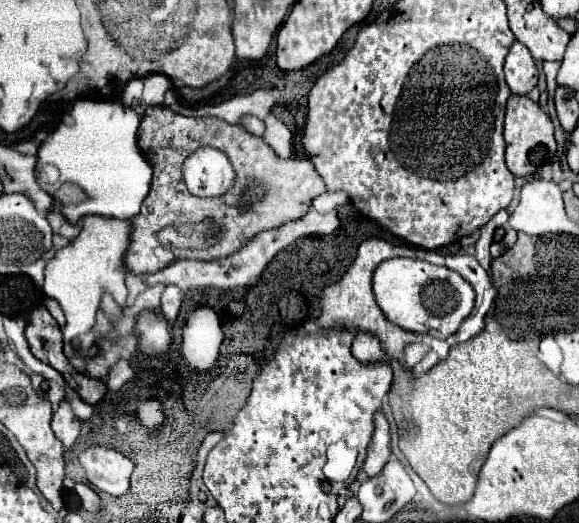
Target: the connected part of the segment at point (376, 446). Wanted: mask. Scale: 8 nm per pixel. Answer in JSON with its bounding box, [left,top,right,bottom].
[364,412,390,476]

